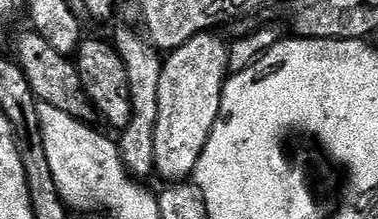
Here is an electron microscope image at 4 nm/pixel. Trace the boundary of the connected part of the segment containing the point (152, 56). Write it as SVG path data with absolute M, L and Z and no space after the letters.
M126 30L123 34L116 35L112 38L112 45L124 60L132 104L132 117L130 123L121 131L118 153L122 155L127 174L138 180L146 180L149 174L155 173L156 120L160 117L160 72L164 58L158 47L152 45L145 33L139 31L137 34L134 30Z

